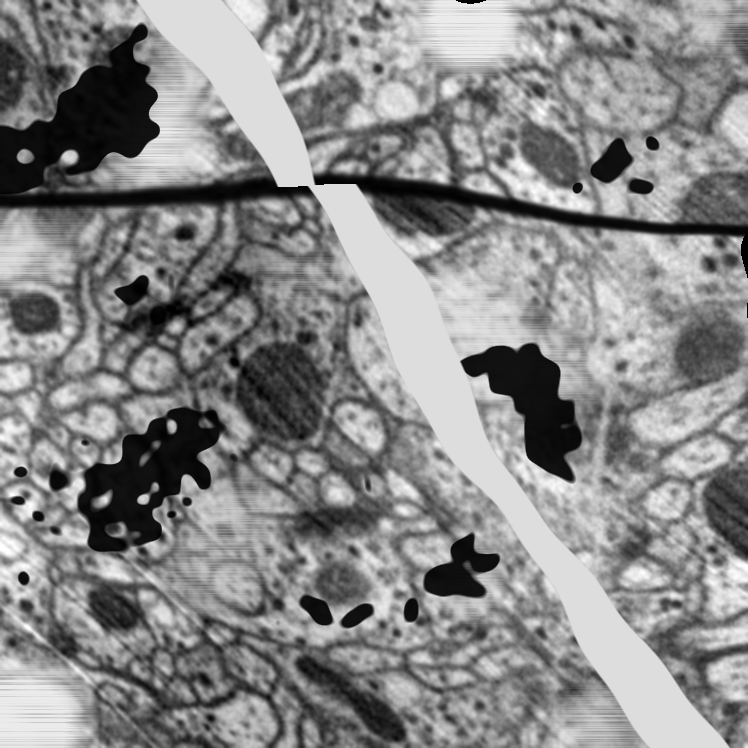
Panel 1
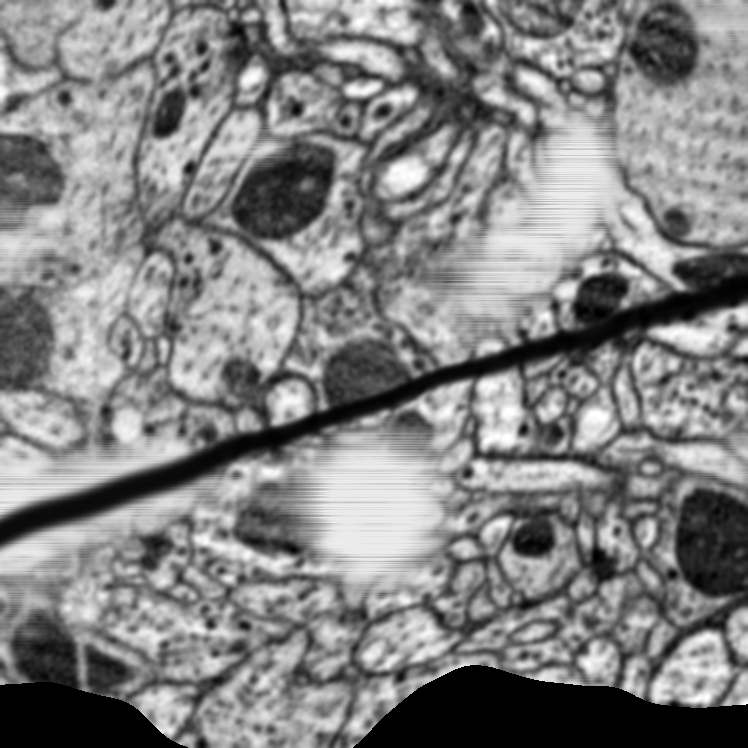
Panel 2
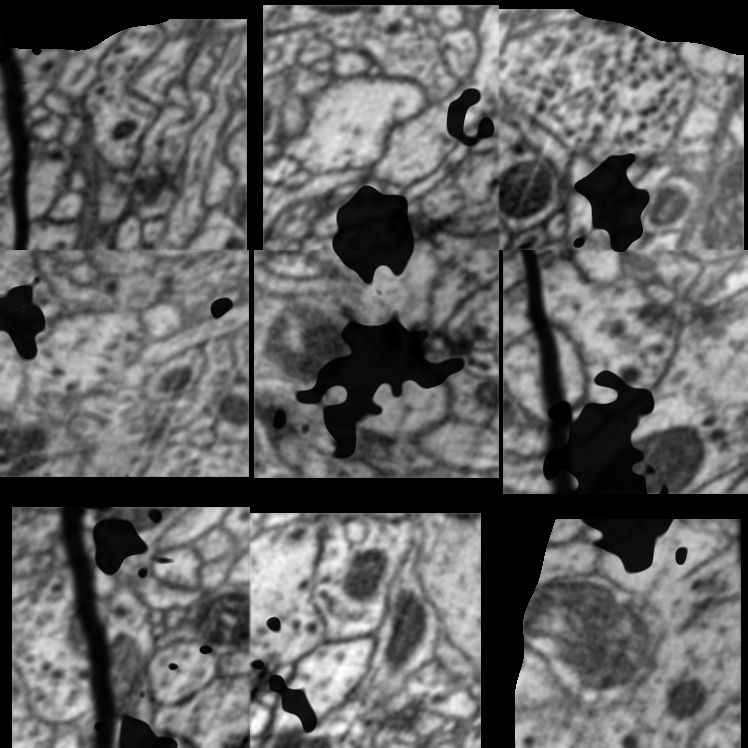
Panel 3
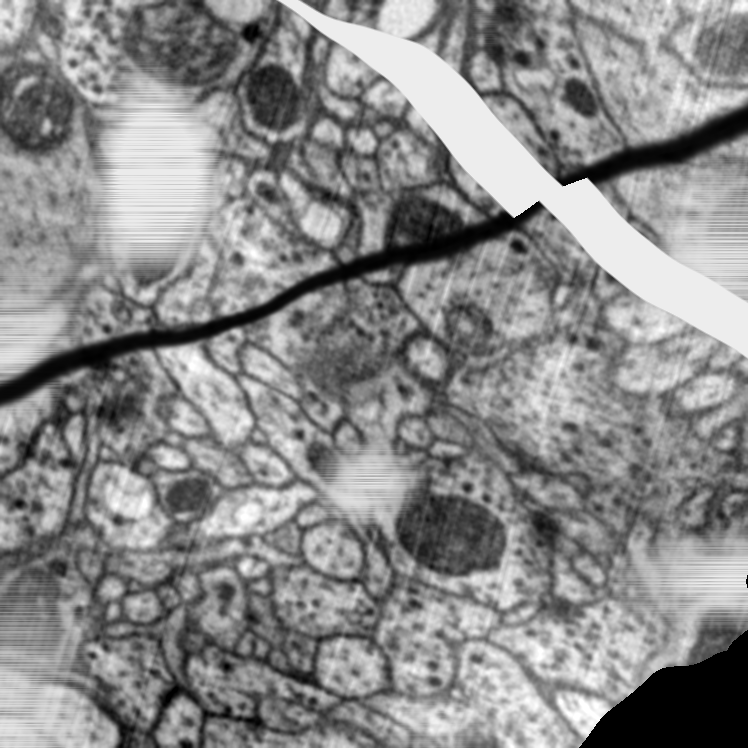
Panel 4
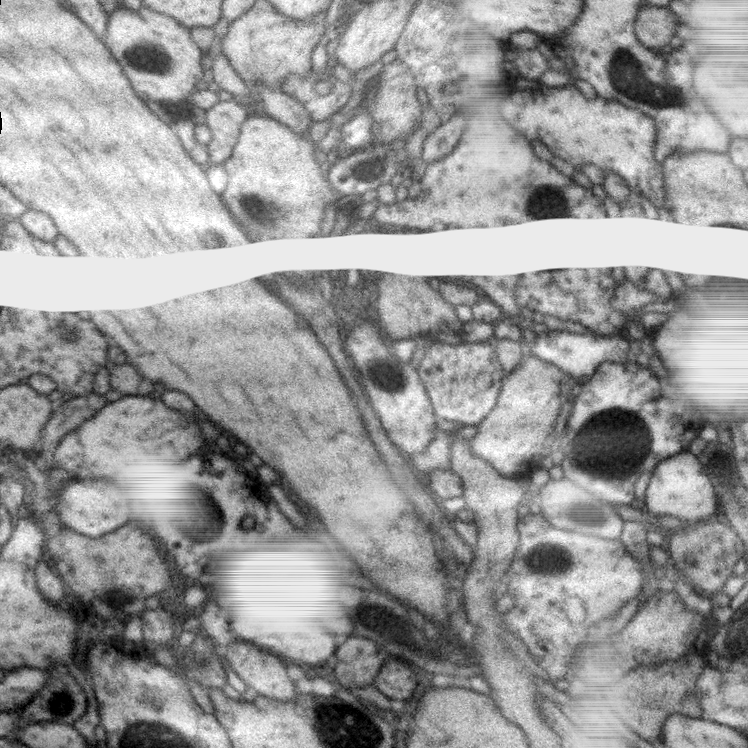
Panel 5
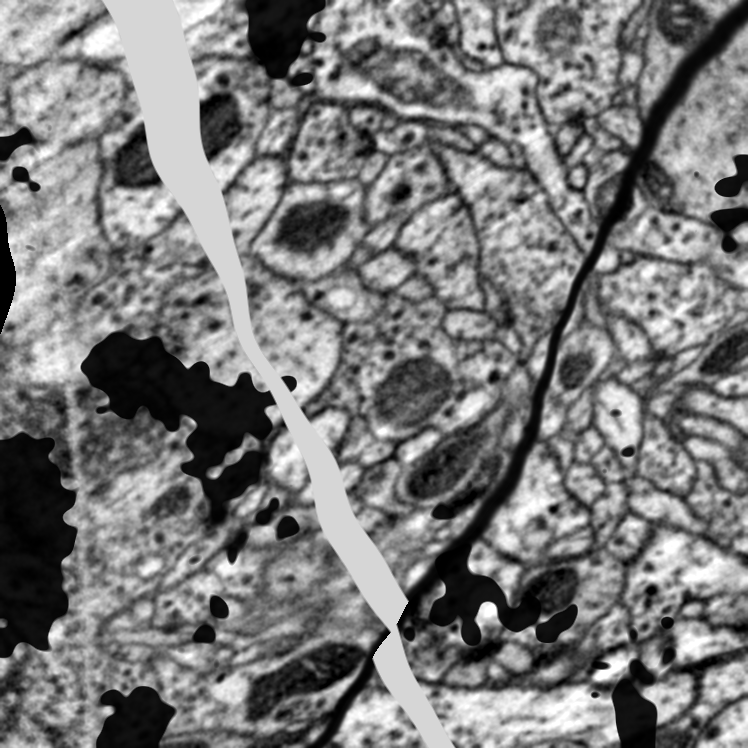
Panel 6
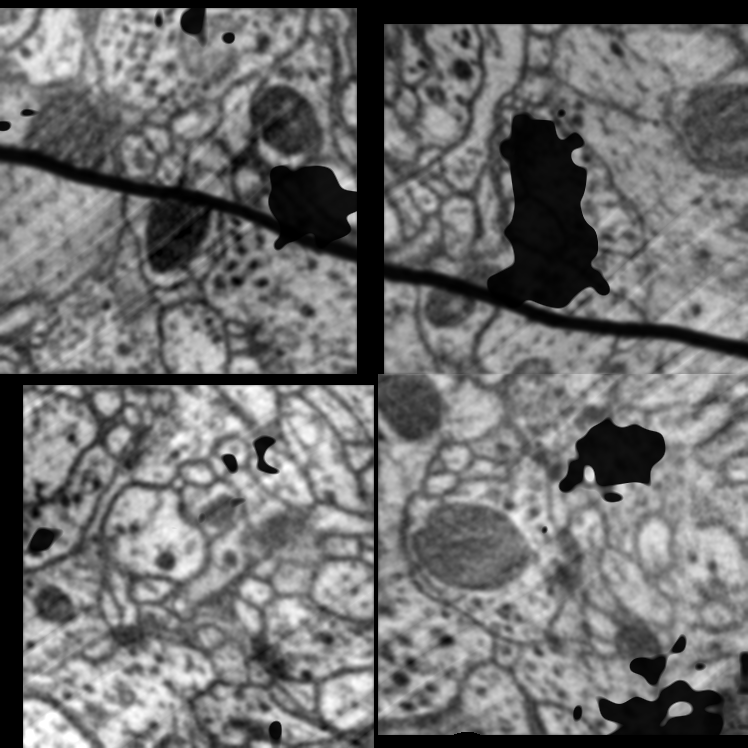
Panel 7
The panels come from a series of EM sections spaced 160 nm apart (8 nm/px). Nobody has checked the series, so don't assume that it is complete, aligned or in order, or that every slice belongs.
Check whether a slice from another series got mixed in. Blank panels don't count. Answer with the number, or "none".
5

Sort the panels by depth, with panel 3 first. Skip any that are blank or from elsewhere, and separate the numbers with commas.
3, 7, 4, 2, 1, 6

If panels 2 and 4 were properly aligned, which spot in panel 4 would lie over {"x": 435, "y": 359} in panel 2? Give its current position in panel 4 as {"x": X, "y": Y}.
{"x": 290, "y": 340}

